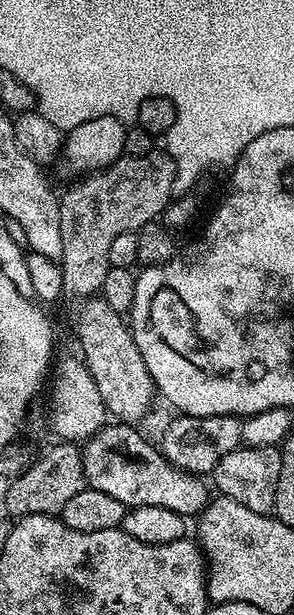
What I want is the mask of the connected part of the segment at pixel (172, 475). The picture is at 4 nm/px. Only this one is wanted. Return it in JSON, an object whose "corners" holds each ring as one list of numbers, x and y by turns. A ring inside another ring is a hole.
{"corners":[[108,422,93,436,83,441,82,467,85,481,91,487,102,490,102,494,118,498,118,502,122,502,128,508,153,504,179,509,180,499,188,488,187,515,192,515,192,518,199,517,210,499,209,485,204,485,199,475,187,476,181,469,173,468,164,459,163,451,157,445,155,448,146,437,139,436,136,430,131,424]]}

